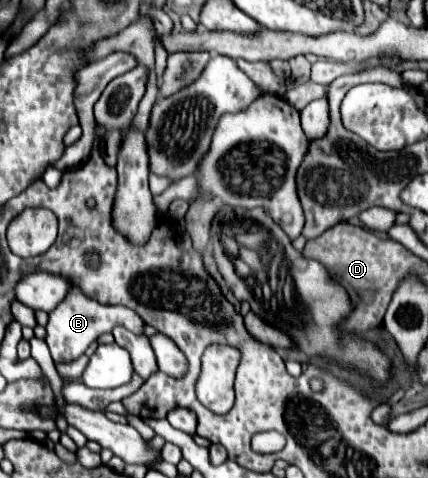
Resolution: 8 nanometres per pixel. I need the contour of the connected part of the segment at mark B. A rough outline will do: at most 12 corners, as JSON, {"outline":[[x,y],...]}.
{"outline":[[78,286],[50,312],[46,344],[72,362],[116,326],[144,334],[126,306],[102,306]]}

